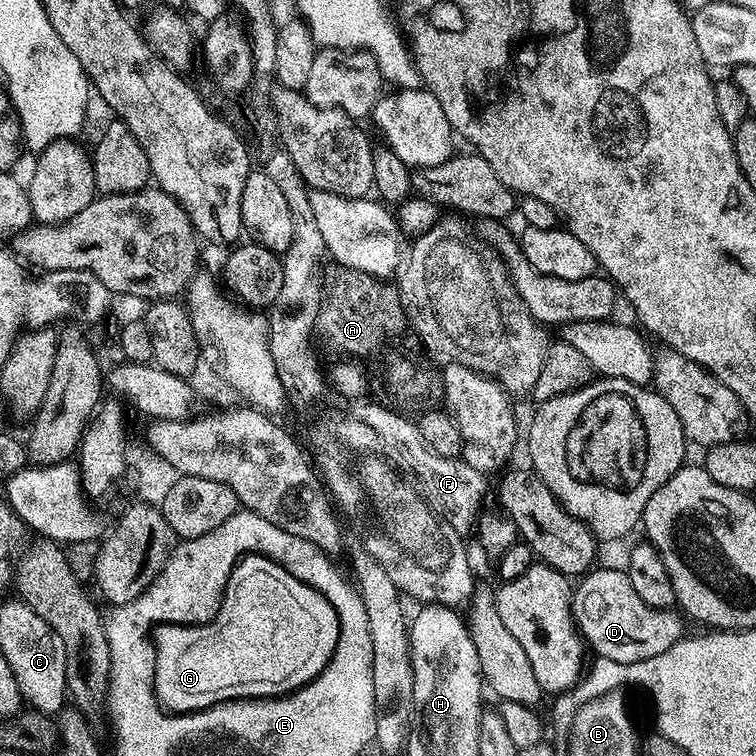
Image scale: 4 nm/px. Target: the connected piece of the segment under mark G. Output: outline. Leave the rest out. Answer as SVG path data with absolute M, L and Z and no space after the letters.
M244 548L244 552L236 552L236 560L228 564L228 576L224 576L224 588L220 588L220 600L216 600L216 608L212 608L212 616L148 616L148 632L144 632L144 640L148 640L148 648L152 648L152 660L148 660L148 688L156 692L156 698L165 709L176 714L198 712L202 708L212 708L215 704L225 704L227 700L263 700L265 698L283 698L291 693L299 692L308 684L320 684L320 676L332 668L332 660L336 660L336 648L340 648L340 632L344 632L344 620L340 620L340 604L332 604L332 596L320 588L320 584L312 584L308 576L296 576L280 556L272 556L272 552L264 552L264 548Z

